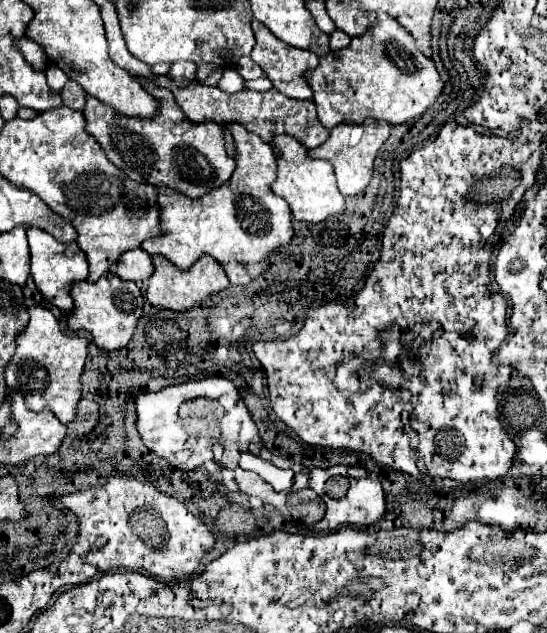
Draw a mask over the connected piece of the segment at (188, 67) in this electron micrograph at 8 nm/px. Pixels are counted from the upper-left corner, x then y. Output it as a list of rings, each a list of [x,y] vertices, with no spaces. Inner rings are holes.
[[[178,61],[168,70],[168,76],[178,84],[178,86],[188,86],[196,80],[196,64],[192,64],[190,61]]]

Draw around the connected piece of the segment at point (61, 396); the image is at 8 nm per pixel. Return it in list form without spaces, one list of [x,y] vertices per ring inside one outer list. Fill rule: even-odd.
[[[30,308],[30,324],[16,338],[16,354],[10,360],[4,376],[6,386],[16,394],[22,394],[28,410],[40,412],[50,408],[62,424],[70,424],[76,418],[76,406],[82,398],[82,372],[86,362],[86,338],[66,336],[60,330],[60,322],[46,308]]]

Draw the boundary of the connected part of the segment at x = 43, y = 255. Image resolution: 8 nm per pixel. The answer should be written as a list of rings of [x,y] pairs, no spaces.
[[[28,228],[28,242],[30,242],[30,252],[32,252],[32,278],[36,282],[38,292],[62,312],[66,314],[72,312],[74,300],[70,296],[70,290],[76,284],[76,280],[82,282],[88,278],[88,260],[84,252],[78,248],[76,242],[62,244],[38,228]]]

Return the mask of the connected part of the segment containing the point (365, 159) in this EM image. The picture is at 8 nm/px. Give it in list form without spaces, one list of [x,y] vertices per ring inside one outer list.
[[[366,120],[364,126],[360,124],[338,124],[336,128],[332,128],[330,138],[314,148],[310,152],[312,158],[324,158],[328,160],[334,170],[336,170],[336,180],[338,180],[338,188],[344,196],[356,196],[360,194],[372,180],[372,172],[374,172],[374,158],[380,150],[380,146],[386,142],[386,138],[390,136],[390,124],[388,122],[376,122],[376,120]]]

